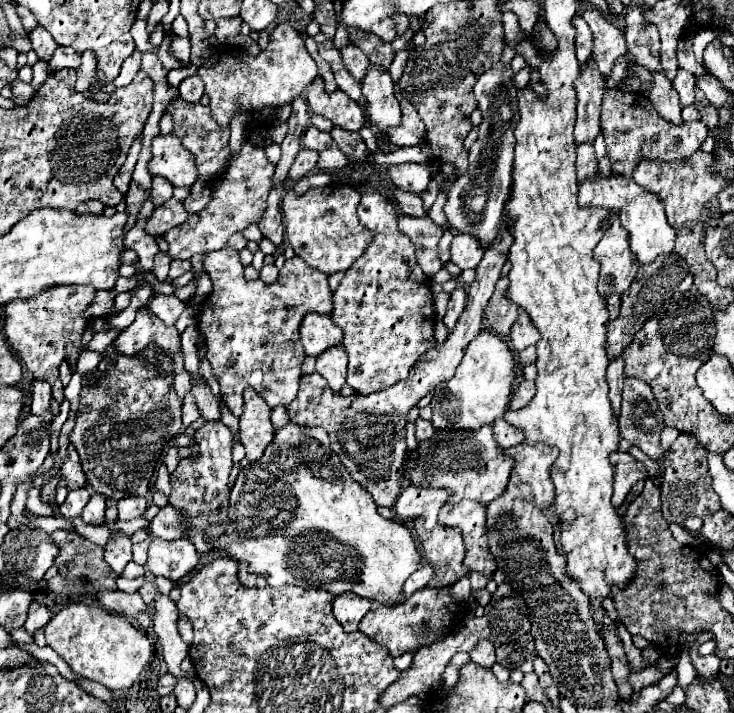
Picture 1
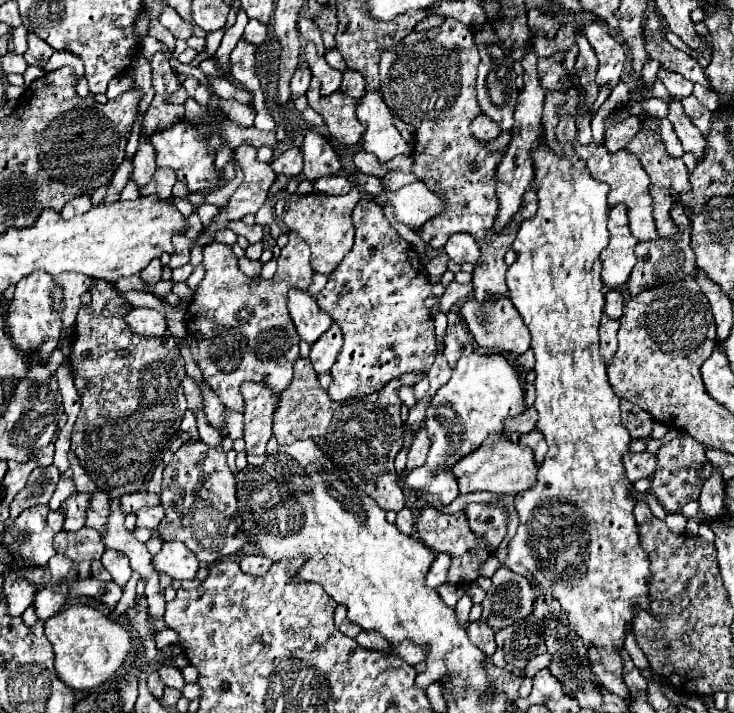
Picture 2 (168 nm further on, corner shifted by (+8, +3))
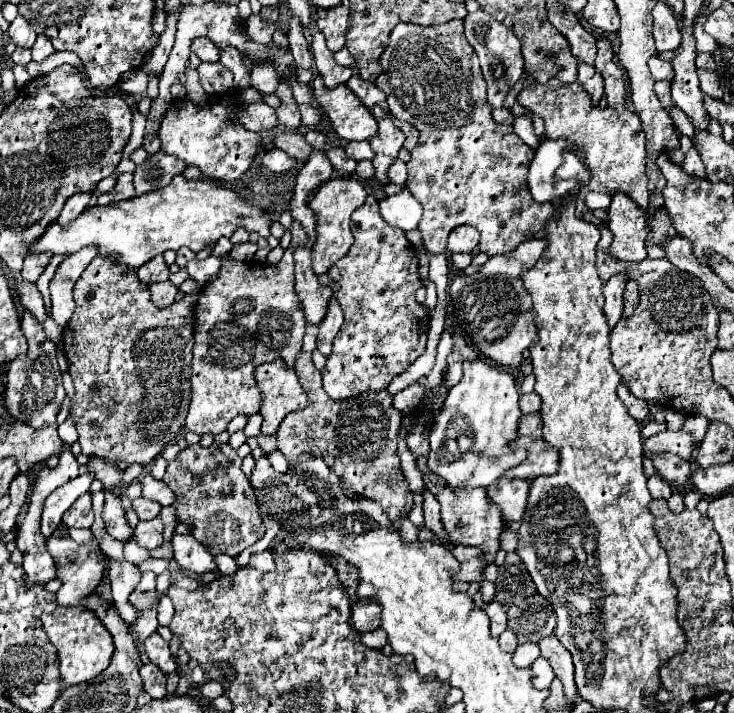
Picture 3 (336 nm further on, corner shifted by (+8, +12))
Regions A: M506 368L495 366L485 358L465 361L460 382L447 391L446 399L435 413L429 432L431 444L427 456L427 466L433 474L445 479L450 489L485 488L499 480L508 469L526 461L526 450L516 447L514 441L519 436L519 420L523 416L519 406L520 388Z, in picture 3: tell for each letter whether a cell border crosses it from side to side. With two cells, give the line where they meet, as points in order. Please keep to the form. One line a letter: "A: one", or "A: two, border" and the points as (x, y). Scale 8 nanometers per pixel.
A: one

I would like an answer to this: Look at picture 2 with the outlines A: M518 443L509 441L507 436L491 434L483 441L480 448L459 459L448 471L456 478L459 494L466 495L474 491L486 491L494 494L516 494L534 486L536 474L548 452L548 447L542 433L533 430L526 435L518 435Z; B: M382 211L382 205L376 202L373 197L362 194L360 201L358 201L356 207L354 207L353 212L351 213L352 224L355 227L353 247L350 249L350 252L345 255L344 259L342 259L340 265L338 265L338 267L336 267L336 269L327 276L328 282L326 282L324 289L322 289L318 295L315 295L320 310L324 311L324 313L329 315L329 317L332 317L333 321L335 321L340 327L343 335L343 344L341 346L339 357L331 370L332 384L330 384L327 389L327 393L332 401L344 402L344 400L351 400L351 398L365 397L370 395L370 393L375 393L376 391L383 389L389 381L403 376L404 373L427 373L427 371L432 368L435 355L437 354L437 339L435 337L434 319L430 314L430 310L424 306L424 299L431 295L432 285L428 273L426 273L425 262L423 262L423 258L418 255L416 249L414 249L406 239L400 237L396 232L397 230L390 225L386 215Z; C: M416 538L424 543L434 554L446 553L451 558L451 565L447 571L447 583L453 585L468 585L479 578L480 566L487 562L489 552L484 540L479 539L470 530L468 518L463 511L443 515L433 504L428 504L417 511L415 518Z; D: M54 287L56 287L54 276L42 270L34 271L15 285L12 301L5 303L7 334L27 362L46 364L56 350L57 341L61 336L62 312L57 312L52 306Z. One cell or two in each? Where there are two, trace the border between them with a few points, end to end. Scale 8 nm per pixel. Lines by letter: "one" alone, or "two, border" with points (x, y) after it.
A: two, border (520, 445), (525, 444), (531, 450), (538, 466)
B: one
C: one
D: one

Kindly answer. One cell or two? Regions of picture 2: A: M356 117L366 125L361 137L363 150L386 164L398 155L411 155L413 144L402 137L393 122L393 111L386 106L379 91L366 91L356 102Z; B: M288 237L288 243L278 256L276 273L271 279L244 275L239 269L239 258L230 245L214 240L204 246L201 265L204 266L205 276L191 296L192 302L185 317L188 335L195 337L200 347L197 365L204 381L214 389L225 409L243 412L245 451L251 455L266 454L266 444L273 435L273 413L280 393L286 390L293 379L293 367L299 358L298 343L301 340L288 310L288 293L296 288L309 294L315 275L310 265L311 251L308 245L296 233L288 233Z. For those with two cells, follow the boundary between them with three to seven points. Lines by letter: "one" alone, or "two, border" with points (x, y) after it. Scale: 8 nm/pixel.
A: one
B: two, border (279, 395), (262, 382), (246, 381), (238, 389), (243, 400), (243, 411)

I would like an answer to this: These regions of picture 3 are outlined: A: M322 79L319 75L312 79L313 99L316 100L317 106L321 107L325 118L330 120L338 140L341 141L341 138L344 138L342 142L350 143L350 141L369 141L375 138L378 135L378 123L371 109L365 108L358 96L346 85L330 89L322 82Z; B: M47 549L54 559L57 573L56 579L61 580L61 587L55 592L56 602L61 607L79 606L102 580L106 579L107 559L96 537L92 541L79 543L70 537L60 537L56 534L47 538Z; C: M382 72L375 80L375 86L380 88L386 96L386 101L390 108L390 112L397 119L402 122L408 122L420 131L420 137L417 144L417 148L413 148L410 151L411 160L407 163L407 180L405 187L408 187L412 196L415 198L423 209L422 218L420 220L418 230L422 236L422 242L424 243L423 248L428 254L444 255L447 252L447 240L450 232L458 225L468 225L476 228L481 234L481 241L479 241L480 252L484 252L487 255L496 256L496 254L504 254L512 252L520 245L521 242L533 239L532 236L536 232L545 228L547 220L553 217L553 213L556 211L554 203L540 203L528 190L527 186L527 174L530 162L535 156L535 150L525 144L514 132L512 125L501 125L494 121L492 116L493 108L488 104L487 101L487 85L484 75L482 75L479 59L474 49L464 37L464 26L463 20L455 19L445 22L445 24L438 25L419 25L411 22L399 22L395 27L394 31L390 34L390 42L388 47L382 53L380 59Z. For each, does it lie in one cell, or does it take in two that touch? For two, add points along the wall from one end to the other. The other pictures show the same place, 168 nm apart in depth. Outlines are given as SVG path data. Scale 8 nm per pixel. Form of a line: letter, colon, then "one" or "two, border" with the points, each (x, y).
A: one
B: one
C: one

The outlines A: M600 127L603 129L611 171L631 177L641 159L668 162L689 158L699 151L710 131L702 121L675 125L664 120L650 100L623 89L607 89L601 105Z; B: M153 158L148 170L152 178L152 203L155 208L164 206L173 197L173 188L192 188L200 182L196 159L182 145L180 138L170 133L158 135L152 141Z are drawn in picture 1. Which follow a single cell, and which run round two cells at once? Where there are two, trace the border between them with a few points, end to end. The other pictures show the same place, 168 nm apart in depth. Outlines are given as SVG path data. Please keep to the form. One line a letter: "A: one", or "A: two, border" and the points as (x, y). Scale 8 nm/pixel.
A: one
B: two, border (153, 176), (161, 175), (175, 186)

